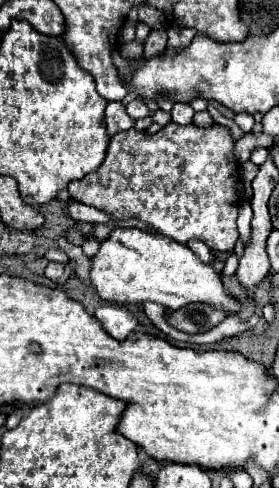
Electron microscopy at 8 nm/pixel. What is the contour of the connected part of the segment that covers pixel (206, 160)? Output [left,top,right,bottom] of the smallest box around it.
[68,122,240,252]

